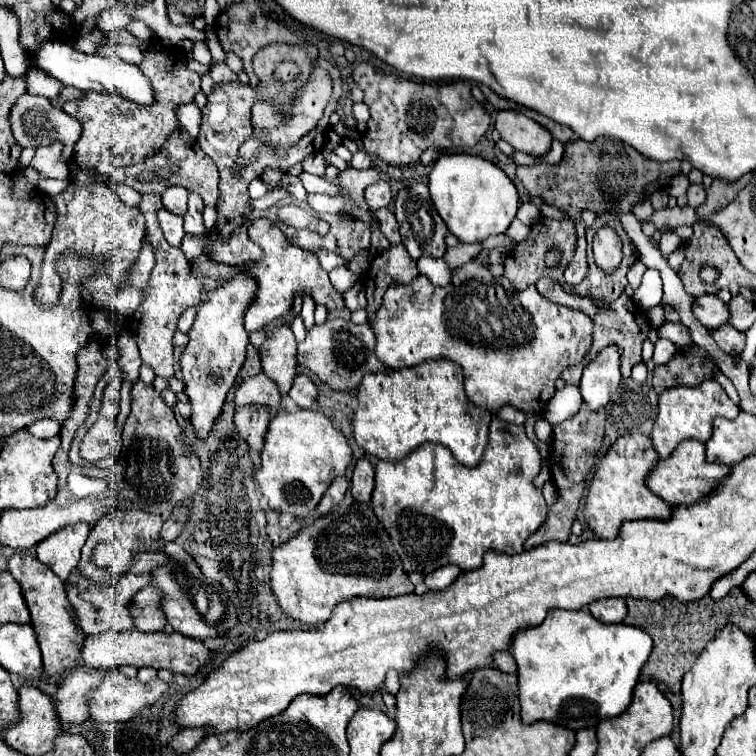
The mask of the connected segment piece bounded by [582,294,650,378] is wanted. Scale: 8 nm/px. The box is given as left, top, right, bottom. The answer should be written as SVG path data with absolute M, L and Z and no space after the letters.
M622 294L618 300L604 304L604 306L596 306L596 312L592 312L592 322L594 322L594 332L592 332L592 346L590 352L584 356L582 364L588 364L602 348L606 348L608 344L616 344L620 350L620 366L622 366L622 378L630 376L630 370L634 364L642 362L642 342L648 336L650 324L648 324L648 316L644 310L636 308L636 304Z

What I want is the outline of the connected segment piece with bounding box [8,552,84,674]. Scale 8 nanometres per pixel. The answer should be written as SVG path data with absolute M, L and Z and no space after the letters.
M14 552L8 560L8 570L14 576L14 580L20 584L22 596L30 610L32 626L36 630L36 638L42 650L44 672L58 674L62 670L72 668L78 658L78 644L80 640L84 640L84 632L78 628L76 618L72 614L72 606L66 600L64 582L46 564L42 564L38 558L26 552Z

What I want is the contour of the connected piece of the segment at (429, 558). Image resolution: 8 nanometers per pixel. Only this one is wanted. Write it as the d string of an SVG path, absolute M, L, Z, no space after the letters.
M492 418L490 442L480 464L474 468L458 464L448 448L432 442L420 444L402 460L378 460L374 464L376 486L372 492L372 510L392 538L394 550L408 574L432 572L444 564L456 564L466 572L476 570L482 566L482 556L488 550L496 550L508 556L524 552L524 540L532 536L546 520L548 506L542 492L532 484L534 476L540 472L540 466L540 452L536 444L526 436L524 426Z

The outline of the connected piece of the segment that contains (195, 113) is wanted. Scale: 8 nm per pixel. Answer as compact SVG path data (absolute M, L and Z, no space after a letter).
M184 104L182 108L178 108L178 120L180 120L180 128L184 128L192 138L198 136L202 112L194 104Z

